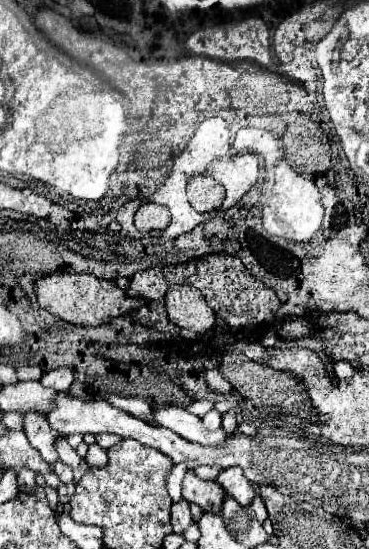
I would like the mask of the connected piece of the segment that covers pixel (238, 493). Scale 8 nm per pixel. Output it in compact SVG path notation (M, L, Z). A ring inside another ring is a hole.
M232 466L232 468L226 468L218 474L216 482L226 490L228 496L232 496L238 504L242 506L248 506L254 498L254 488L252 488L252 482L246 480L246 476L242 474L240 466Z

